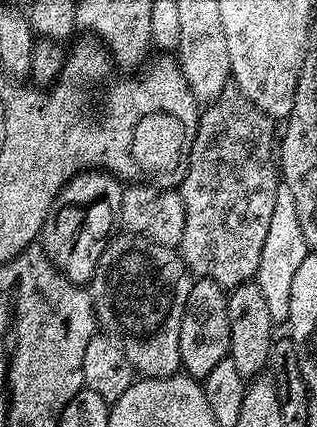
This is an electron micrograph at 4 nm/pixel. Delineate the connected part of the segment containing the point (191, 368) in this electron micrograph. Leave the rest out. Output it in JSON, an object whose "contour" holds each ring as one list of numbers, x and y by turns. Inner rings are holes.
{"contour":[[199,278,188,292,184,316,180,320,180,360,182,370,191,378,204,380,220,360,230,352,230,333,228,332,228,294,223,286,207,278]]}

